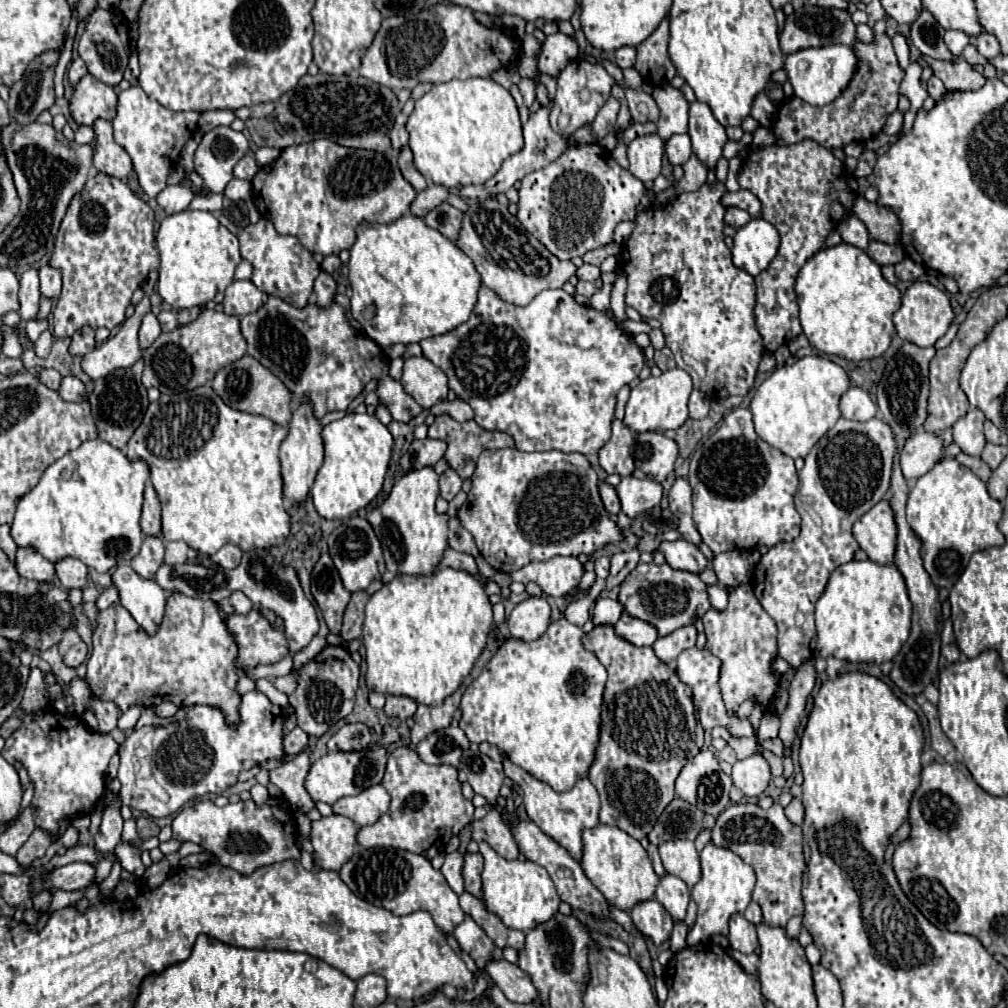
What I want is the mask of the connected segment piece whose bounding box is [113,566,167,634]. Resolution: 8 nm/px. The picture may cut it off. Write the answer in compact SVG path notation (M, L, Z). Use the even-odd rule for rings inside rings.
M119 566L115 570L113 584L119 590L121 604L129 610L135 622L143 626L147 634L155 634L167 606L165 590L153 580L139 578L129 566Z

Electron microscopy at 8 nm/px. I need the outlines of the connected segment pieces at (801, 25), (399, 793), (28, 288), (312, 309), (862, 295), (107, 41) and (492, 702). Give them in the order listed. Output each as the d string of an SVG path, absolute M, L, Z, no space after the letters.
M807 2L801 8L797 8L791 16L787 16L779 42L781 42L781 52L785 56L803 48L819 48L819 46L831 46L831 44L851 46L855 42L855 24L851 22L851 14L847 10L821 8L821 6L811 6Z
M395 748L389 754L383 786L391 796L391 806L375 824L359 830L357 842L361 848L391 846L403 848L425 858L435 858L445 850L449 840L457 836L473 820L473 804L463 798L461 782L457 780L457 768L453 766L429 766L409 748Z
M33 266L21 274L19 302L21 302L21 310L19 310L21 318L23 320L35 318L39 310L39 272Z
M269 296L255 314L241 318L241 332L249 346L247 354L257 358L283 380L283 384L293 392L293 402L299 404L309 392L317 418L323 418L333 410L347 410L347 406L361 394L363 382L359 382L355 374L371 374L371 378L379 378L377 394L379 400L387 404L393 420L409 422L423 410L403 390L401 382L389 378L387 366L381 360L381 348L351 328L345 310L339 304L331 304L327 310L307 304L299 310L281 298Z
M845 242L821 248L801 268L795 292L803 332L817 350L859 362L877 358L889 348L895 332L891 318L899 310L901 292L883 278L881 266L865 250Z
M95 8L93 14L87 20L85 32L79 38L79 56L87 64L87 70L91 76L97 80L117 86L123 80L123 72L127 70L127 60L129 60L129 30L127 30L127 20L113 12L113 10L103 10Z
M561 618L553 622L535 642L523 642L517 638L505 640L505 644L481 670L477 680L473 680L465 690L459 706L459 728L471 742L495 744L513 764L521 766L557 792L571 790L577 778L587 776L599 740L599 714L607 670L593 652L583 648L581 636L583 630L579 626Z

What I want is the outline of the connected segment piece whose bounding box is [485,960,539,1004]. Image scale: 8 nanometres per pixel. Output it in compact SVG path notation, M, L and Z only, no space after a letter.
M493 960L485 970L503 990L507 1000L517 1004L531 1004L539 1000L539 990L535 990L531 978L527 978L527 974L519 966L509 964L507 960Z

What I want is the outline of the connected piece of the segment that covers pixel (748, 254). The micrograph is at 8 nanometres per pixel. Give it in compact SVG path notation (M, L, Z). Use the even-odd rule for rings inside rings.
M751 218L733 238L733 264L751 276L763 272L779 248L779 232L763 218Z

